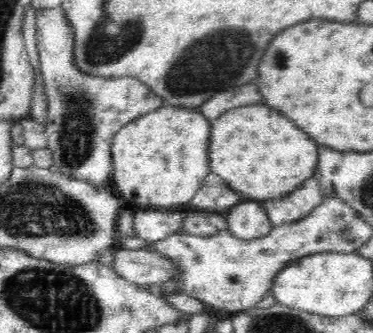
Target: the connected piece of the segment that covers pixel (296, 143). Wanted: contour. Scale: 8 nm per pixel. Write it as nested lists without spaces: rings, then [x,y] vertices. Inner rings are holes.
[[[267,104],[257,106],[241,106],[237,110],[229,110],[223,116],[219,116],[213,122],[213,134],[211,134],[211,172],[221,176],[233,190],[241,192],[244,200],[257,202],[269,201],[282,198],[288,193],[314,178],[317,170],[317,158],[319,158],[319,146],[309,138],[307,132],[297,128],[287,116],[283,116],[279,110],[273,110]]]

